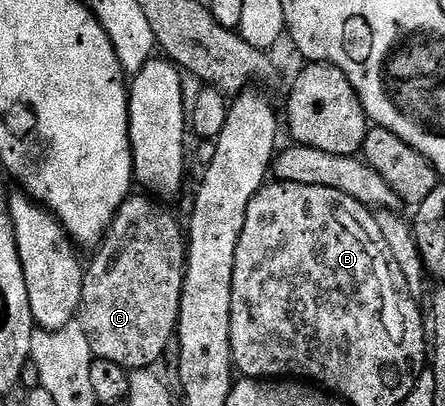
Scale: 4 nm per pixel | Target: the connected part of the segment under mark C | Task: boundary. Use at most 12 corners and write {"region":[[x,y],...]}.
{"region":[[129,196],[83,275],[94,359],[158,365],[186,241]]}

